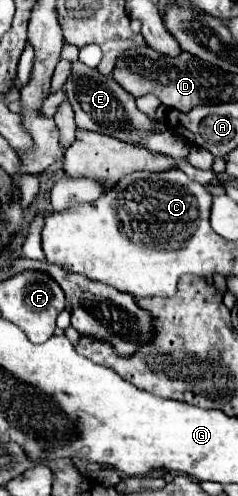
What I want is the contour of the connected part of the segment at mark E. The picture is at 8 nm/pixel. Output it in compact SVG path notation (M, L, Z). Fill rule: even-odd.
M80 61L72 63L72 73L66 81L66 95L74 107L76 125L80 129L98 131L98 133L116 137L120 141L136 143L136 145L142 145L140 135L136 135L136 131L164 131L160 123L152 125L152 119L148 115L144 115L142 111L138 111L134 97L130 93L126 93L112 79L112 75L102 75L102 73L98 73L98 69L90 69Z

